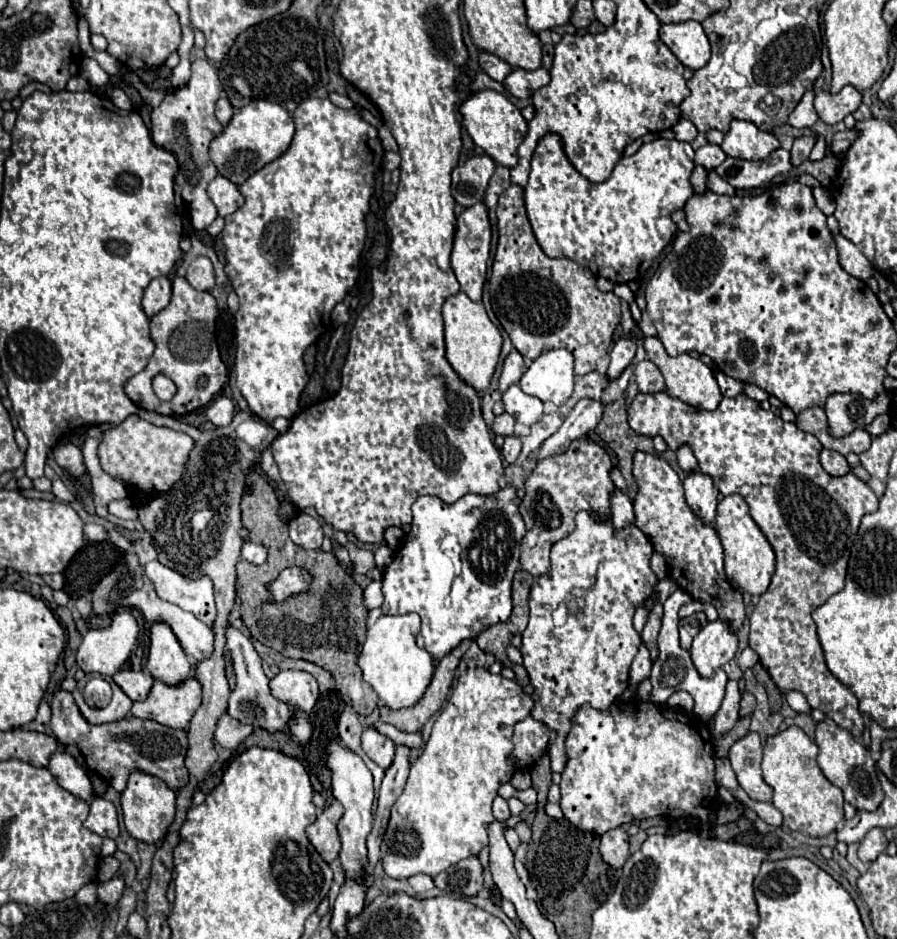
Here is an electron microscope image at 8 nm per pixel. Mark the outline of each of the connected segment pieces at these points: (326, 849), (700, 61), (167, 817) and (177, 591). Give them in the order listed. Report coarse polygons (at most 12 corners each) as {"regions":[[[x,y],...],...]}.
{"regions":[[[334,801],[306,835],[320,857],[330,863],[340,853],[336,823],[344,813]],[[698,21],[668,23],[660,39],[684,67],[710,59]],[[134,771],[122,793],[126,831],[160,841],[176,813],[176,793]],[[146,565],[160,599],[194,613],[208,627],[216,607],[210,577],[190,579]]]}

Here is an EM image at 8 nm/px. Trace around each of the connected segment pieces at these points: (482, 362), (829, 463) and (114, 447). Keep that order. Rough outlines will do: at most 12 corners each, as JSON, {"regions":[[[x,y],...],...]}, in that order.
{"regions":[[[482,303],[442,307],[446,359],[482,397],[502,335]],[[830,449],[820,451],[820,463],[830,475],[846,475],[846,459]],[[130,415],[104,431],[102,469],[144,495],[182,479],[192,439]]]}

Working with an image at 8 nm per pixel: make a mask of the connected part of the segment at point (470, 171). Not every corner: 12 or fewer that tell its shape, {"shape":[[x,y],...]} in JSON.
{"shape":[[470,157],[452,173],[452,197],[464,207],[484,199],[494,167]]}

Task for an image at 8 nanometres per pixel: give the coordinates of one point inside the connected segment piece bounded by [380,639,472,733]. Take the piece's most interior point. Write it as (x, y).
(412, 719)

